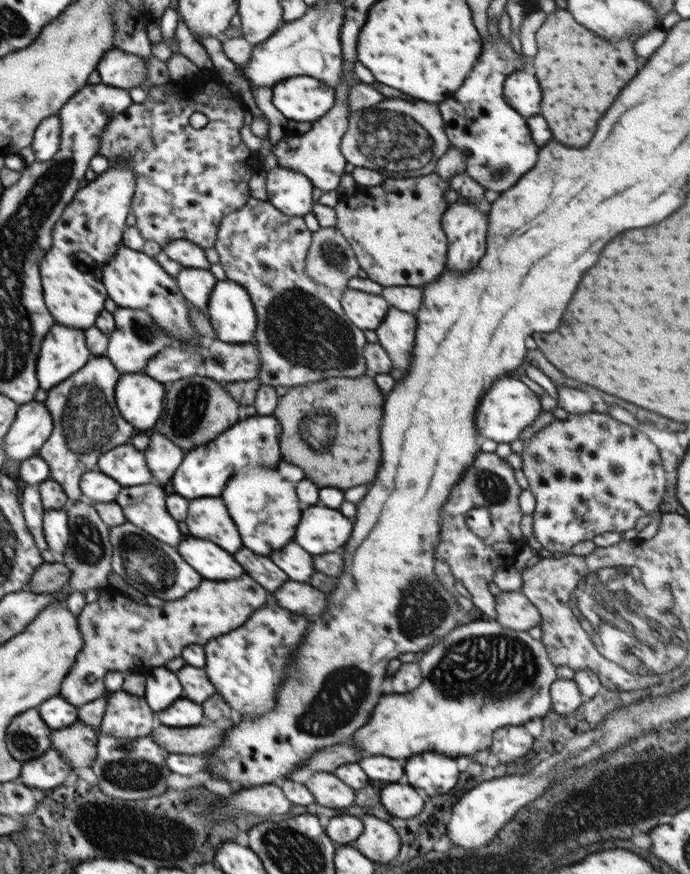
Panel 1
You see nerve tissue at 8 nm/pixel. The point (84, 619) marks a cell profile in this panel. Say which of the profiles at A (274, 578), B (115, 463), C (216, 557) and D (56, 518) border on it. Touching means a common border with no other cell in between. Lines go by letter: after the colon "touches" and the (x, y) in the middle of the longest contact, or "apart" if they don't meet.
A: touches (257, 582)
B: apart
C: touches (224, 579)
D: apart

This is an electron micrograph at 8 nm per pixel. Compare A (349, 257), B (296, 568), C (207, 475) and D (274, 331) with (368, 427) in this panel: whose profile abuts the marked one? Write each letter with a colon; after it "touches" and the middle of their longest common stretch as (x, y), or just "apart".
A: apart
B: apart
C: touches (279, 435)
D: touches (307, 383)

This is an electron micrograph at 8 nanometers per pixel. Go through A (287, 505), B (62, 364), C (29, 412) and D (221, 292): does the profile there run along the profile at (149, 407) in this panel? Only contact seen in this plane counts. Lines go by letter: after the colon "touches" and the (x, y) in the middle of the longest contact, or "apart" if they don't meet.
A: apart
B: apart
C: apart
D: apart

